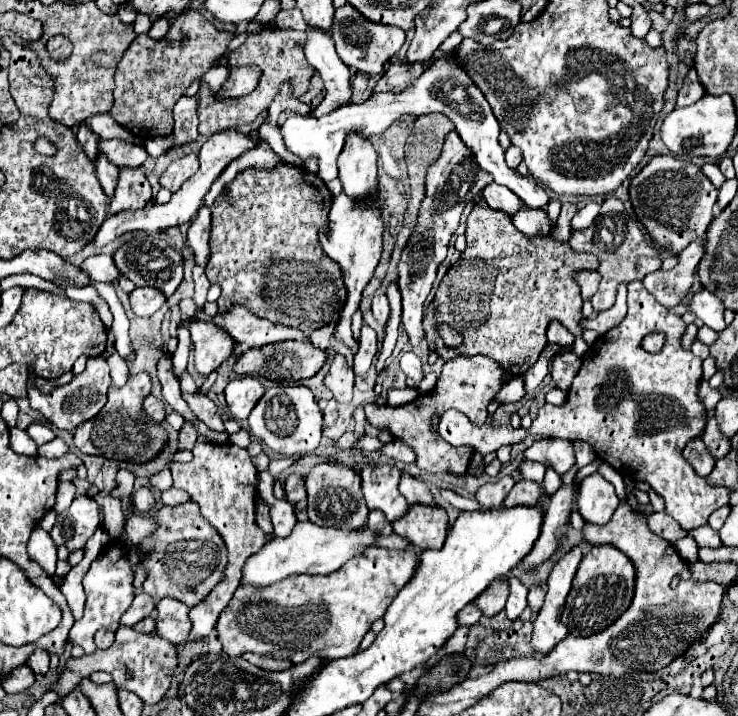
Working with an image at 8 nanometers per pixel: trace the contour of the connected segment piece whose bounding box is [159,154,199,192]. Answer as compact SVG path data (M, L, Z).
M187 154L179 160L175 160L159 178L159 184L171 192L177 192L185 180L189 180L199 168L197 154Z

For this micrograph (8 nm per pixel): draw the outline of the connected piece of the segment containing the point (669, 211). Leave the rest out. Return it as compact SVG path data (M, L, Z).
M655 156L633 178L629 196L639 220L645 224L653 240L671 254L679 254L687 244L701 240L703 232L707 232L713 220L711 208L717 200L717 188L699 166L677 156Z

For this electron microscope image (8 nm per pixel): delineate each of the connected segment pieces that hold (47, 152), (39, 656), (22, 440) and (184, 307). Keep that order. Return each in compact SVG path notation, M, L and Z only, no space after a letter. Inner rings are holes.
M41 136L39 140L35 140L35 150L37 150L39 154L43 154L43 156L55 156L57 146L55 146L51 140L47 140L45 136Z
M35 650L31 654L31 658L27 658L27 666L37 672L37 674L47 674L49 670L49 652L43 652L43 650Z
M11 428L9 432L11 432L11 448L15 448L17 454L25 454L25 456L37 454L37 444L29 438L29 434L25 430Z
M185 298L179 302L181 308L181 320L189 320L189 318L205 318L203 308L199 308L191 298Z

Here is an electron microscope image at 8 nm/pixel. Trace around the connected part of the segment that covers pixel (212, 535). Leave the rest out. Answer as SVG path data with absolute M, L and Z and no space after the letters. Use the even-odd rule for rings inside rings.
M187 502L181 506L163 506L155 518L159 520L159 528L153 536L145 538L139 546L141 550L141 564L149 570L149 576L143 584L143 590L157 600L169 596L179 602L185 602L189 608L199 604L203 596L219 580L223 580L223 568L227 558L227 548L223 544L223 538L207 520L203 520L203 514L199 512L199 506L195 502ZM205 558L217 558L219 564L213 564L211 568L201 566L201 560Z

